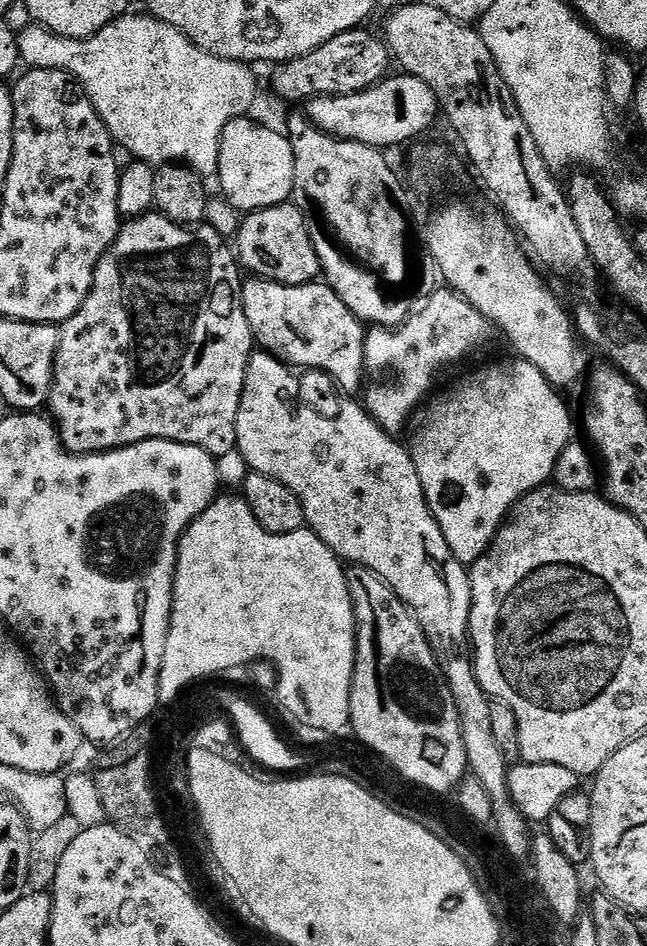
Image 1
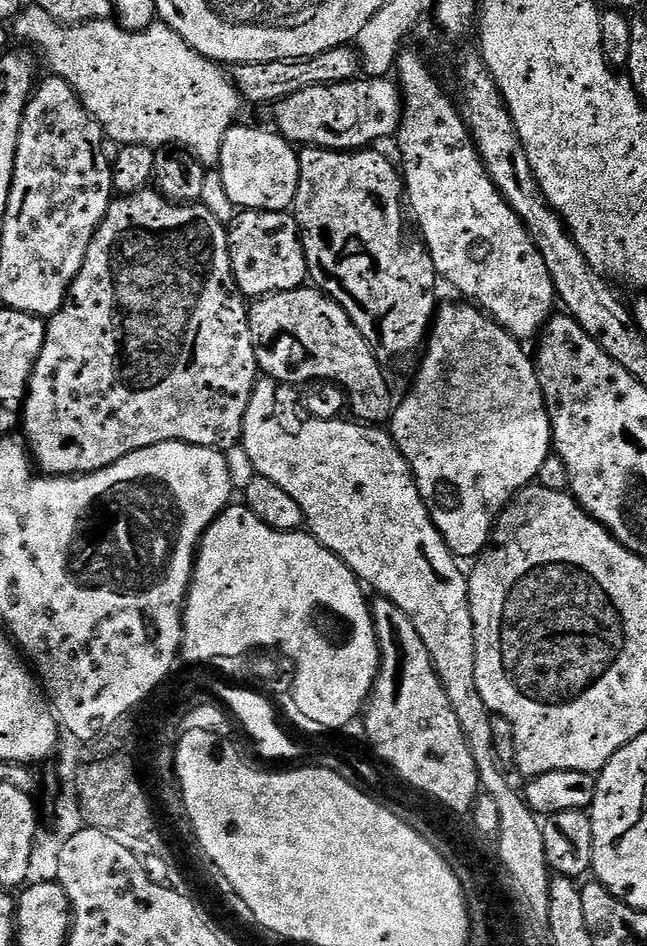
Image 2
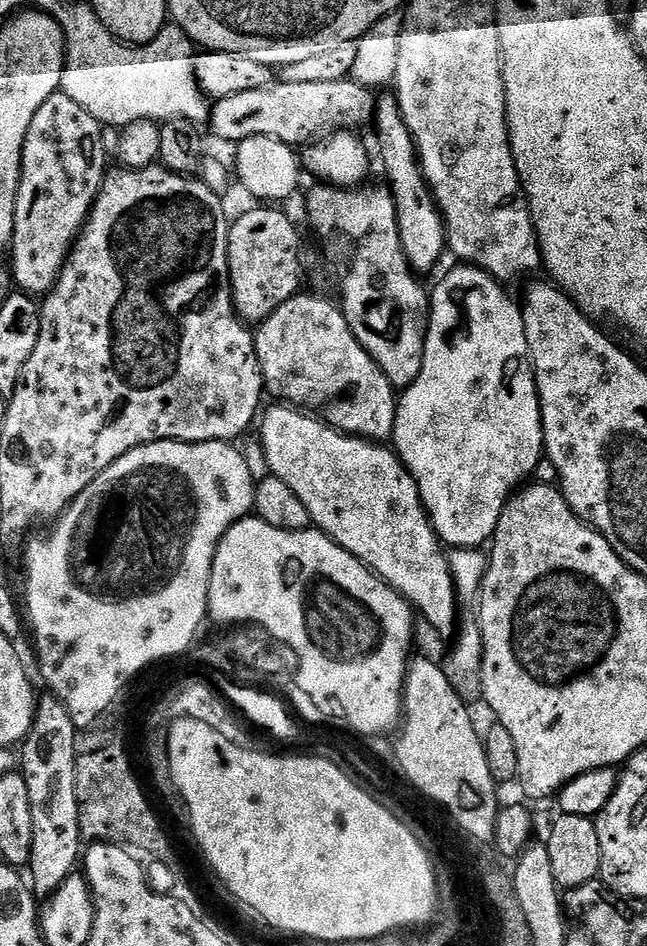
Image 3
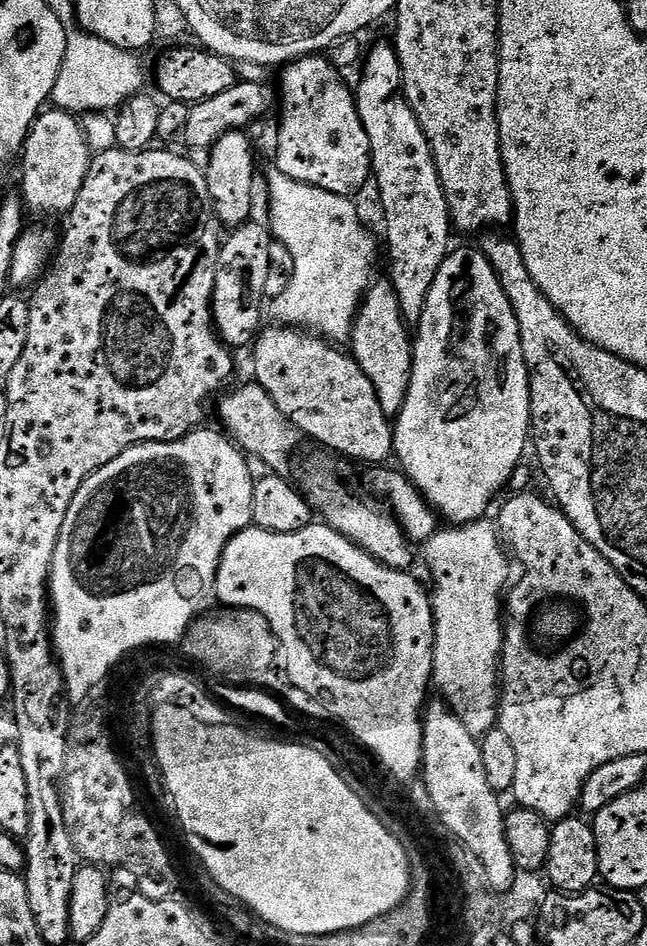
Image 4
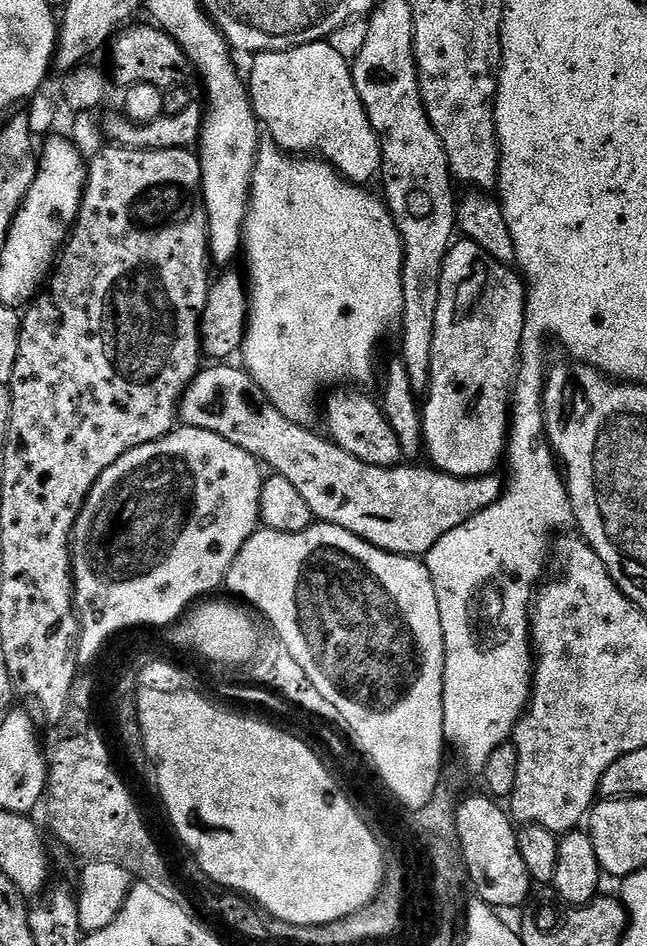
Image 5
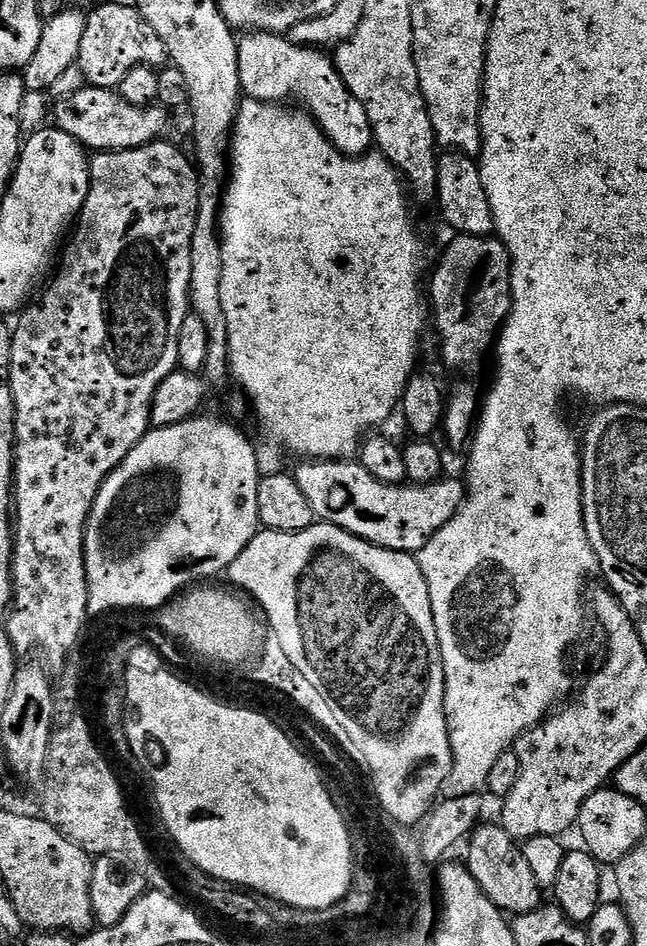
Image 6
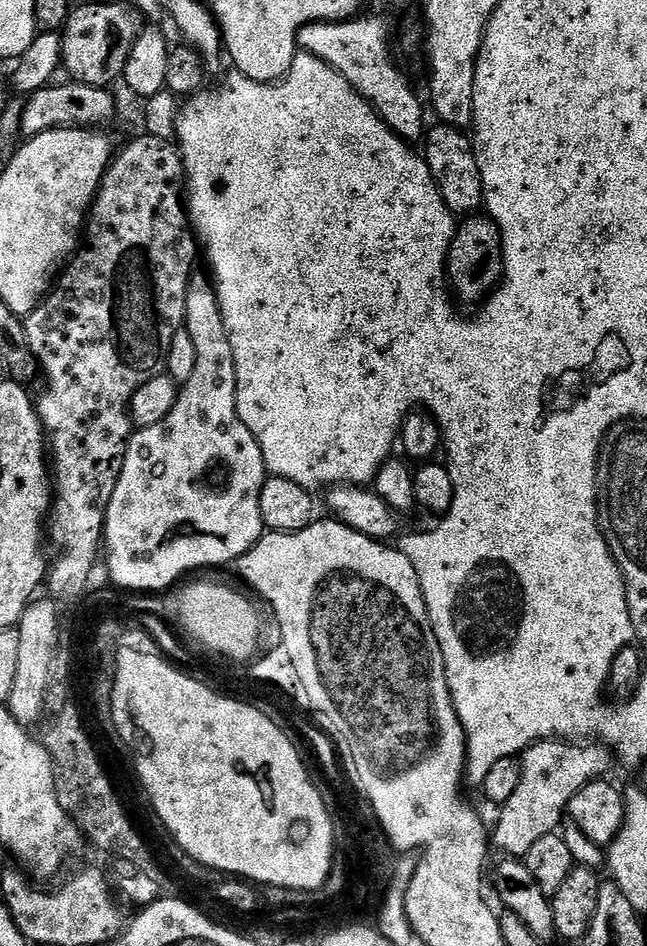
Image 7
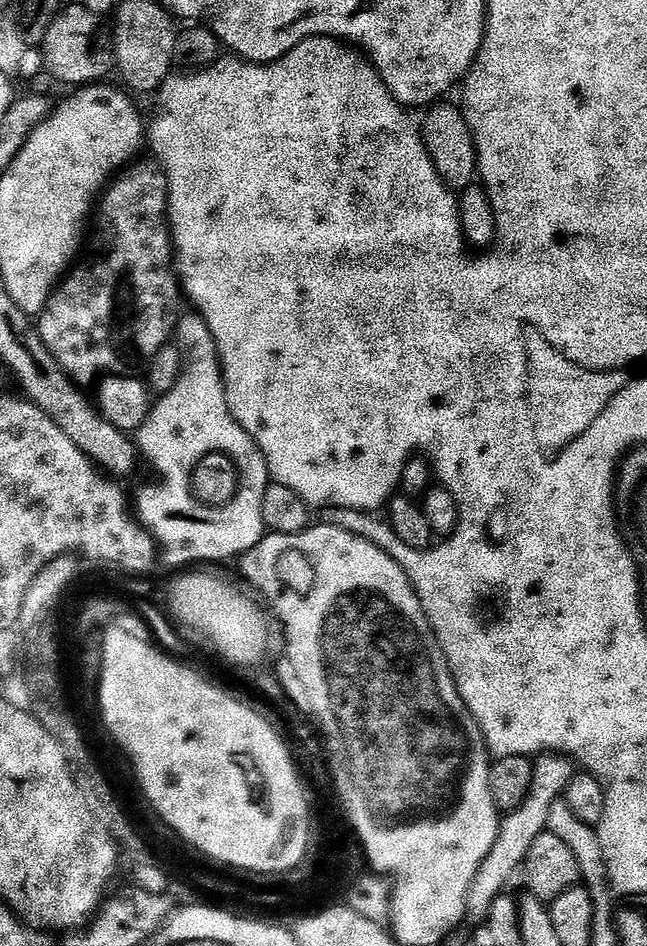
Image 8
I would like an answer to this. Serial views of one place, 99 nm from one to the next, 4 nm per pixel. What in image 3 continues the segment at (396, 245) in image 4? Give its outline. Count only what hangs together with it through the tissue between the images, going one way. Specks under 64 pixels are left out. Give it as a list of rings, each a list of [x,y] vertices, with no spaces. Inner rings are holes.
[[[381,95],[376,101],[376,140],[380,143],[380,160],[384,163],[384,172],[388,175],[387,187],[392,190],[396,203],[398,218],[398,234],[404,257],[409,267],[417,274],[425,274],[440,260],[440,255],[446,252],[446,237],[444,235],[444,220],[440,217],[432,191],[424,180],[420,170],[420,158],[416,154],[416,144],[412,140],[410,130],[400,113],[400,104],[395,95]]]

